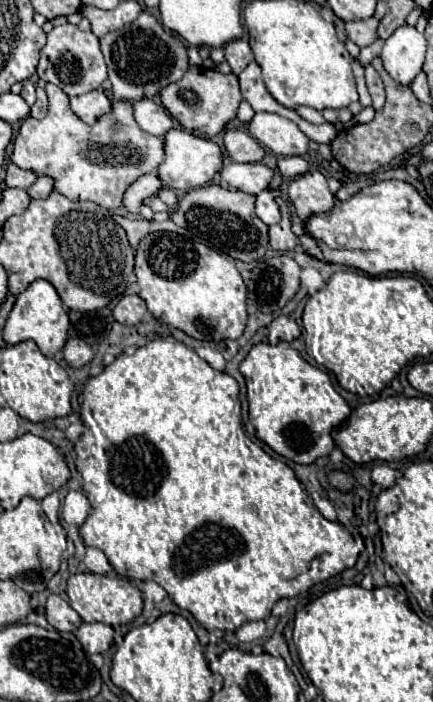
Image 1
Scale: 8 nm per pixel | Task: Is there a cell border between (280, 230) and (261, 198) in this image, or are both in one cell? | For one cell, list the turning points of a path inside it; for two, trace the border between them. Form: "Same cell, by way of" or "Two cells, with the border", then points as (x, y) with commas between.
Two cells, with the border (269, 226), (275, 225), (277, 222), (280, 222), (281, 219), (281, 213), (279, 208), (277, 208), (277, 201), (275, 200), (275, 196), (277, 194)

